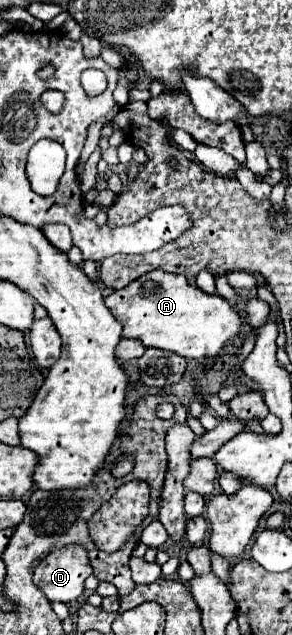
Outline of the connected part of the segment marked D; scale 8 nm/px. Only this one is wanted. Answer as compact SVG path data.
M67 545L41 559L33 573L33 583L49 601L71 603L83 595L83 583L91 573L87 551L81 545Z

